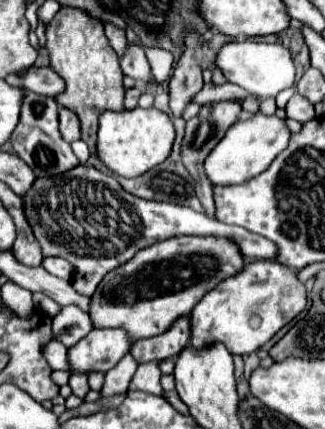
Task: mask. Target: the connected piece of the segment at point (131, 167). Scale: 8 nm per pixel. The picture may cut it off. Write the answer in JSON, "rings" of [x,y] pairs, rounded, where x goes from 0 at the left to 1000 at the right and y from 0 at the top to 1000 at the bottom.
{"rings":[[[462,249],[462,254],[382,254],[382,259],[320,259],[308,273],[302,329],[295,329],[295,366],[357,408],[375,413],[425,413],[498,380],[535,333],[535,296],[511,263]]]}

